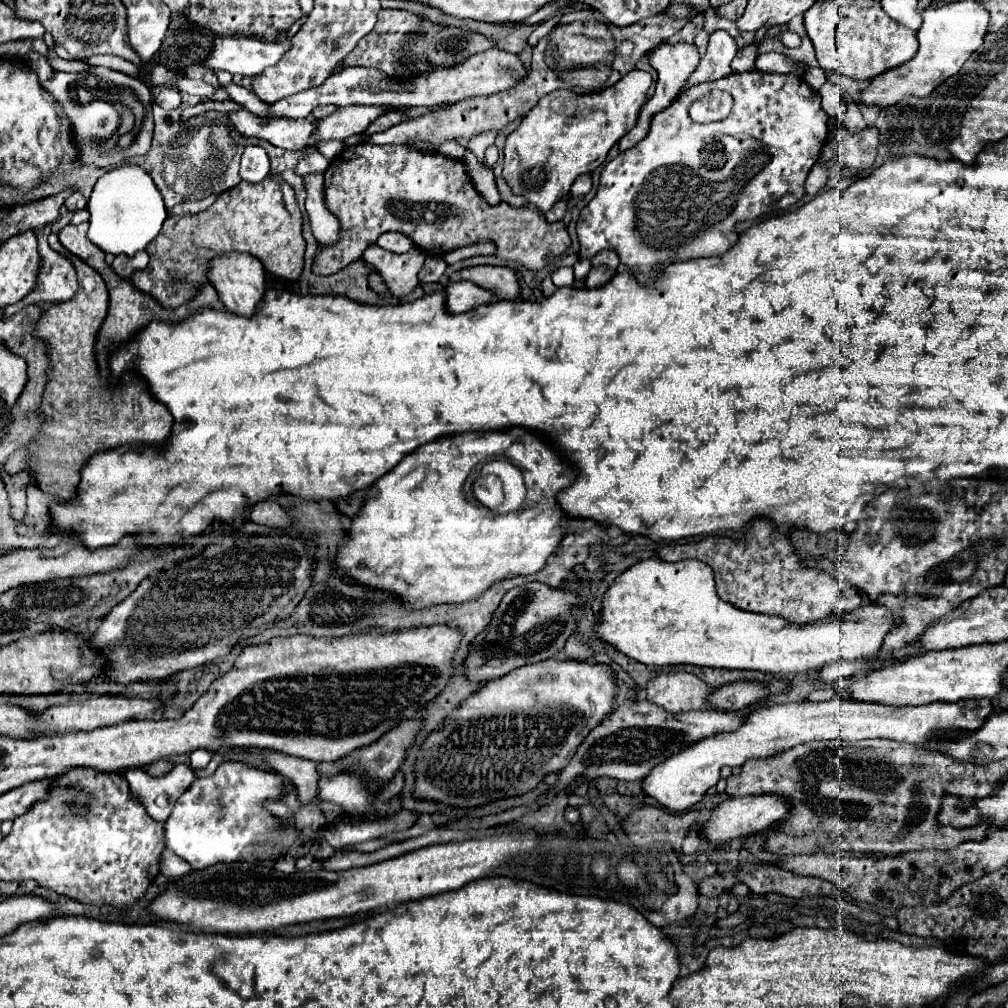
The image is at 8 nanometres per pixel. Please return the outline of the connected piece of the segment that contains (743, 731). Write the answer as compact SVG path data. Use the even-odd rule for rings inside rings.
M834 696L828 702L798 702L798 704L778 704L770 708L758 708L748 714L746 722L736 730L728 734L718 734L712 738L704 738L688 750L668 758L660 766L652 768L652 772L644 778L644 792L658 800L658 804L666 806L668 810L686 810L694 806L704 792L710 786L716 786L720 780L720 770L724 766L742 766L750 758L766 758L778 754L778 750L788 750L790 746L804 744L810 740L864 740L864 738L888 738L896 742L906 744L922 744L930 734L946 734L950 730L976 730L984 722L984 718L992 714L992 702L988 698L972 698L972 700L960 700L960 702L932 702L928 706L886 706L876 702L856 702L856 700L842 700L840 696Z

